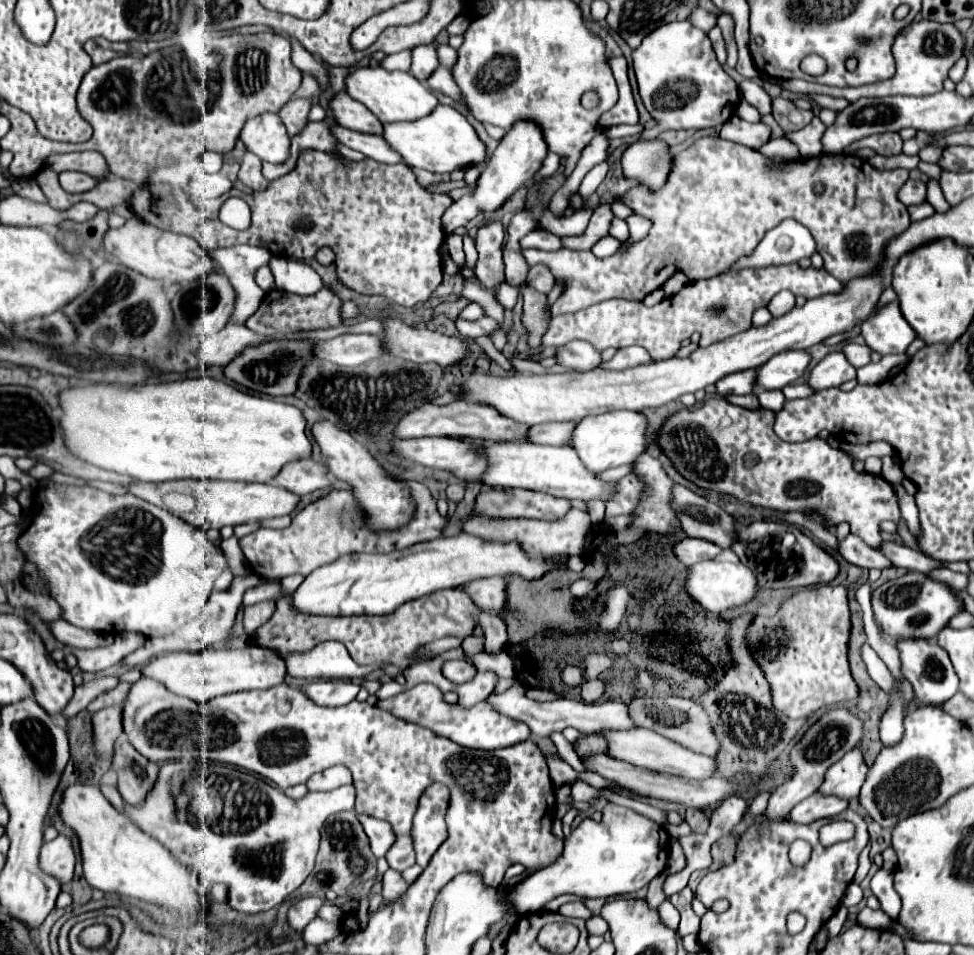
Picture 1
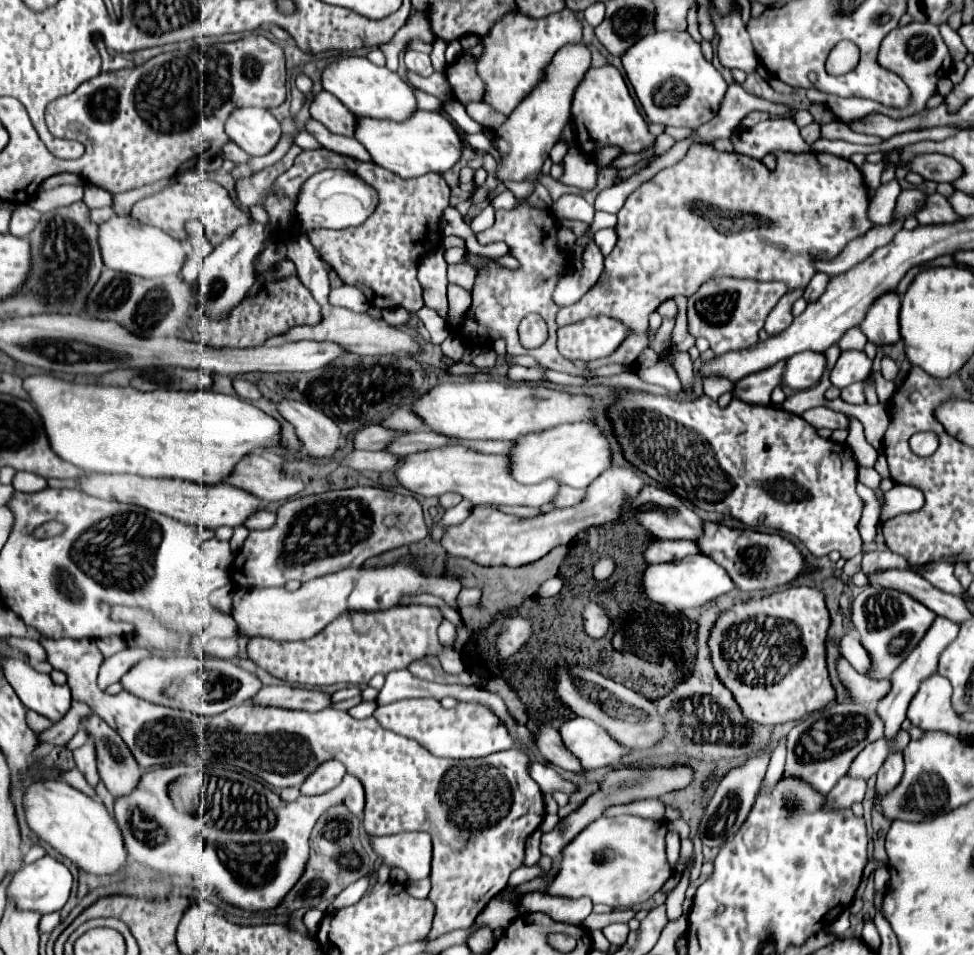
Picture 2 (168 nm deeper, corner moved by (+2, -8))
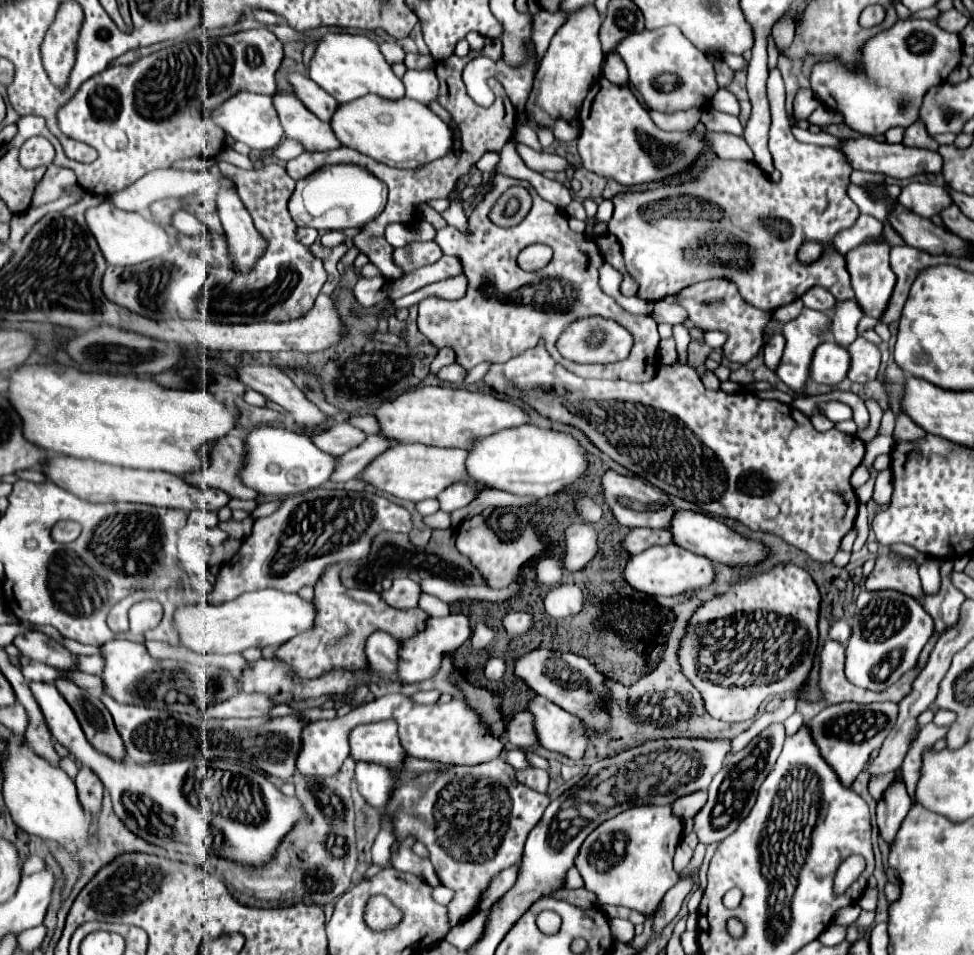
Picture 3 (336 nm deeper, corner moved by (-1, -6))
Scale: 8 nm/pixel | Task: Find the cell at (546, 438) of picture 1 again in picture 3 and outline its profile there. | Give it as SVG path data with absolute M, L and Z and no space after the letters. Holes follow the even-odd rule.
M369 435L361 445L357 445L355 449L343 453L339 459L337 459L337 465L335 465L335 471L331 475L329 481L335 481L335 483L345 483L349 479L355 477L355 473L361 473L361 469L373 461L373 457L377 457L377 453L385 451L387 447L391 445L391 441L387 437L381 437L381 435Z

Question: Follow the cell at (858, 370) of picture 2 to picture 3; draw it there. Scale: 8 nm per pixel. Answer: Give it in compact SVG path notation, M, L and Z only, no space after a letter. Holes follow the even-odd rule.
M857 337L847 349L851 353L851 369L849 369L847 377L855 383L873 381L877 377L879 365L881 365L879 347L869 343L863 337Z

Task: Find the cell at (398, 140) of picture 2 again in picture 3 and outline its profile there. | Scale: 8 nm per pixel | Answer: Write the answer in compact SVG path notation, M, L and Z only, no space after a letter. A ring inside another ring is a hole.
M365 95L337 105L329 121L341 145L373 157L379 163L399 169L417 169L451 151L451 131L427 105L413 99L385 99Z

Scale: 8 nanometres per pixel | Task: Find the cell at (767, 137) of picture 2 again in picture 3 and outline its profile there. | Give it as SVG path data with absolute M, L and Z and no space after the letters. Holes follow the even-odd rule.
M799 89L793 101L793 121L791 125L795 125L795 121L803 121L807 119L817 107L821 105L821 99L817 97L817 93L813 89Z

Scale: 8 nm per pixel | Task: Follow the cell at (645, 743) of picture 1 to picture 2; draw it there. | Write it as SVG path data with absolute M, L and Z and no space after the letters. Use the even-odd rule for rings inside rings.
M574 717L562 723L560 735L566 747L580 759L580 763L584 763L586 769L614 769L630 753L630 749L620 745L604 727L584 717Z

